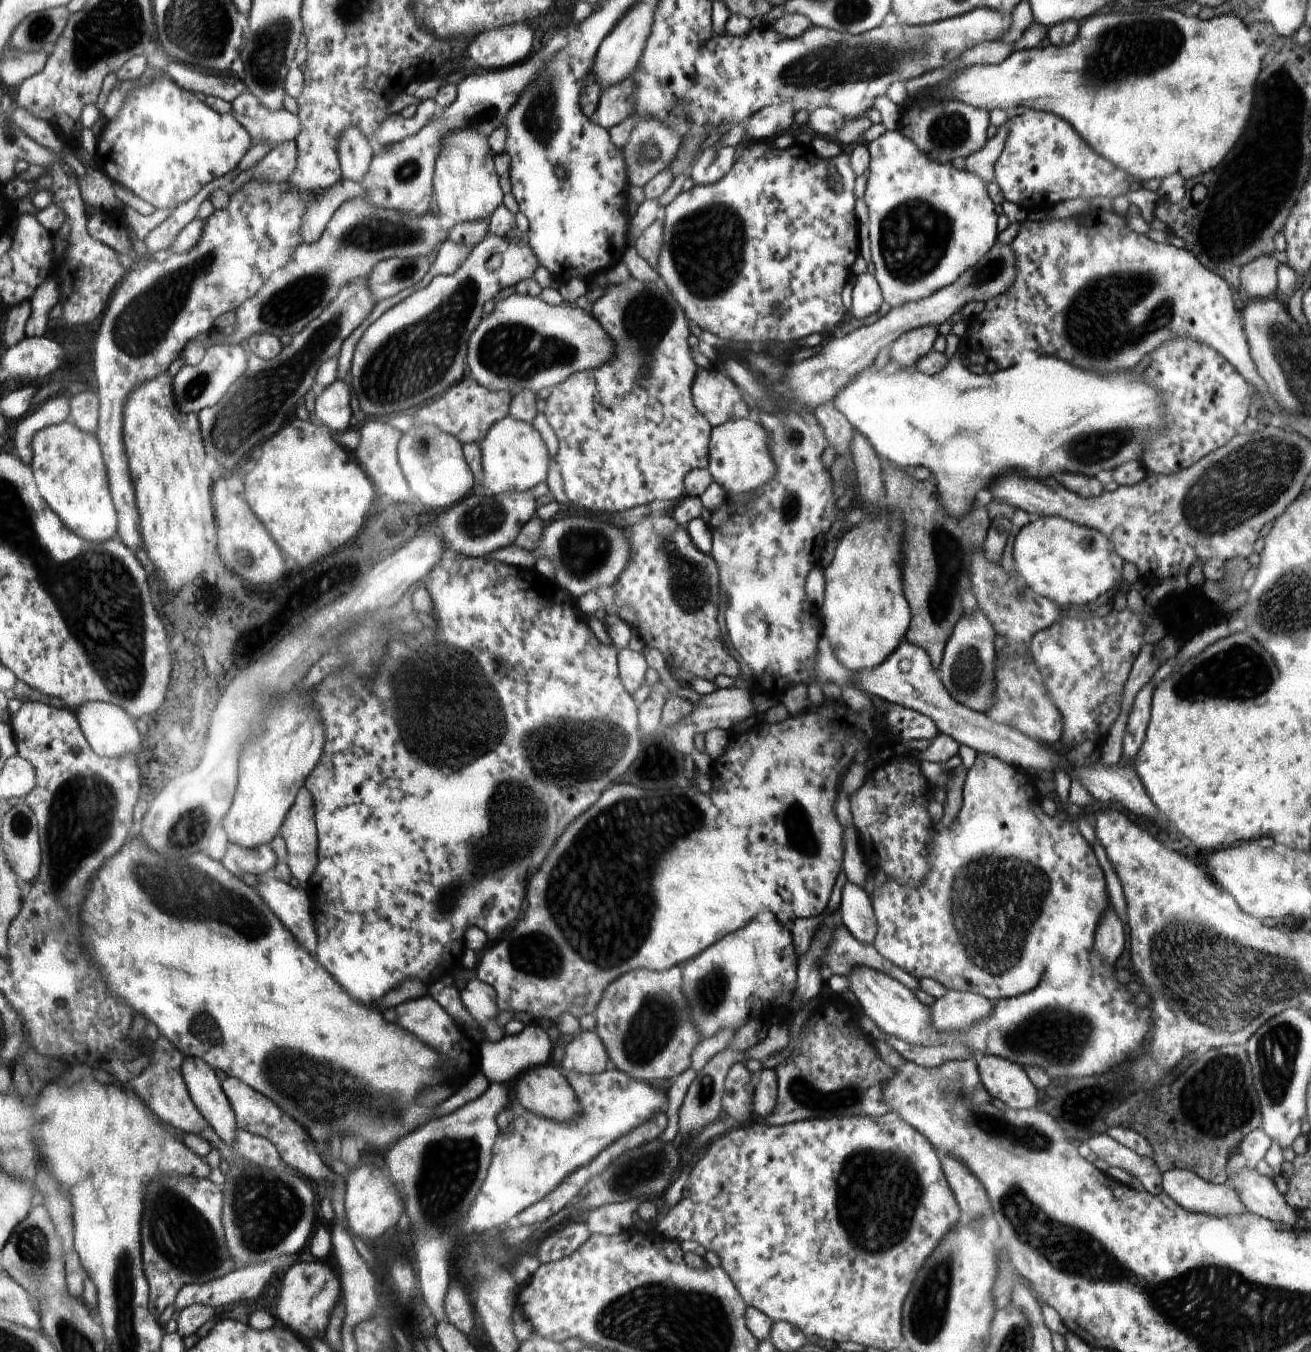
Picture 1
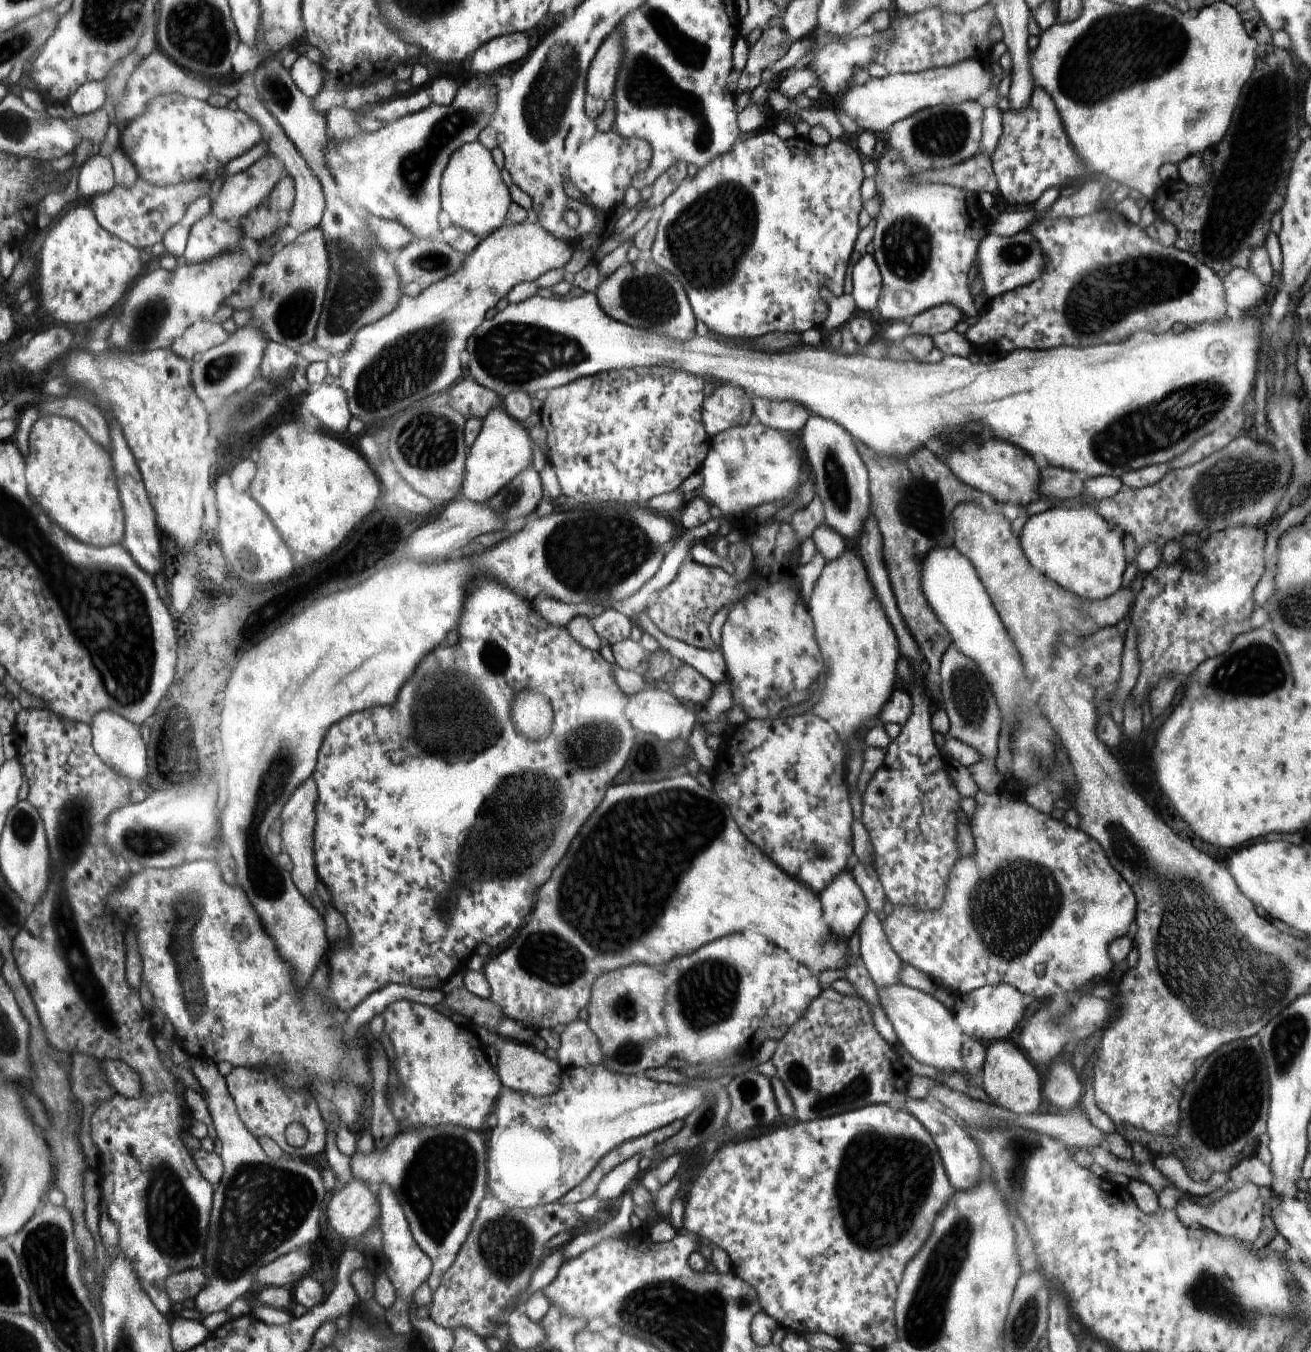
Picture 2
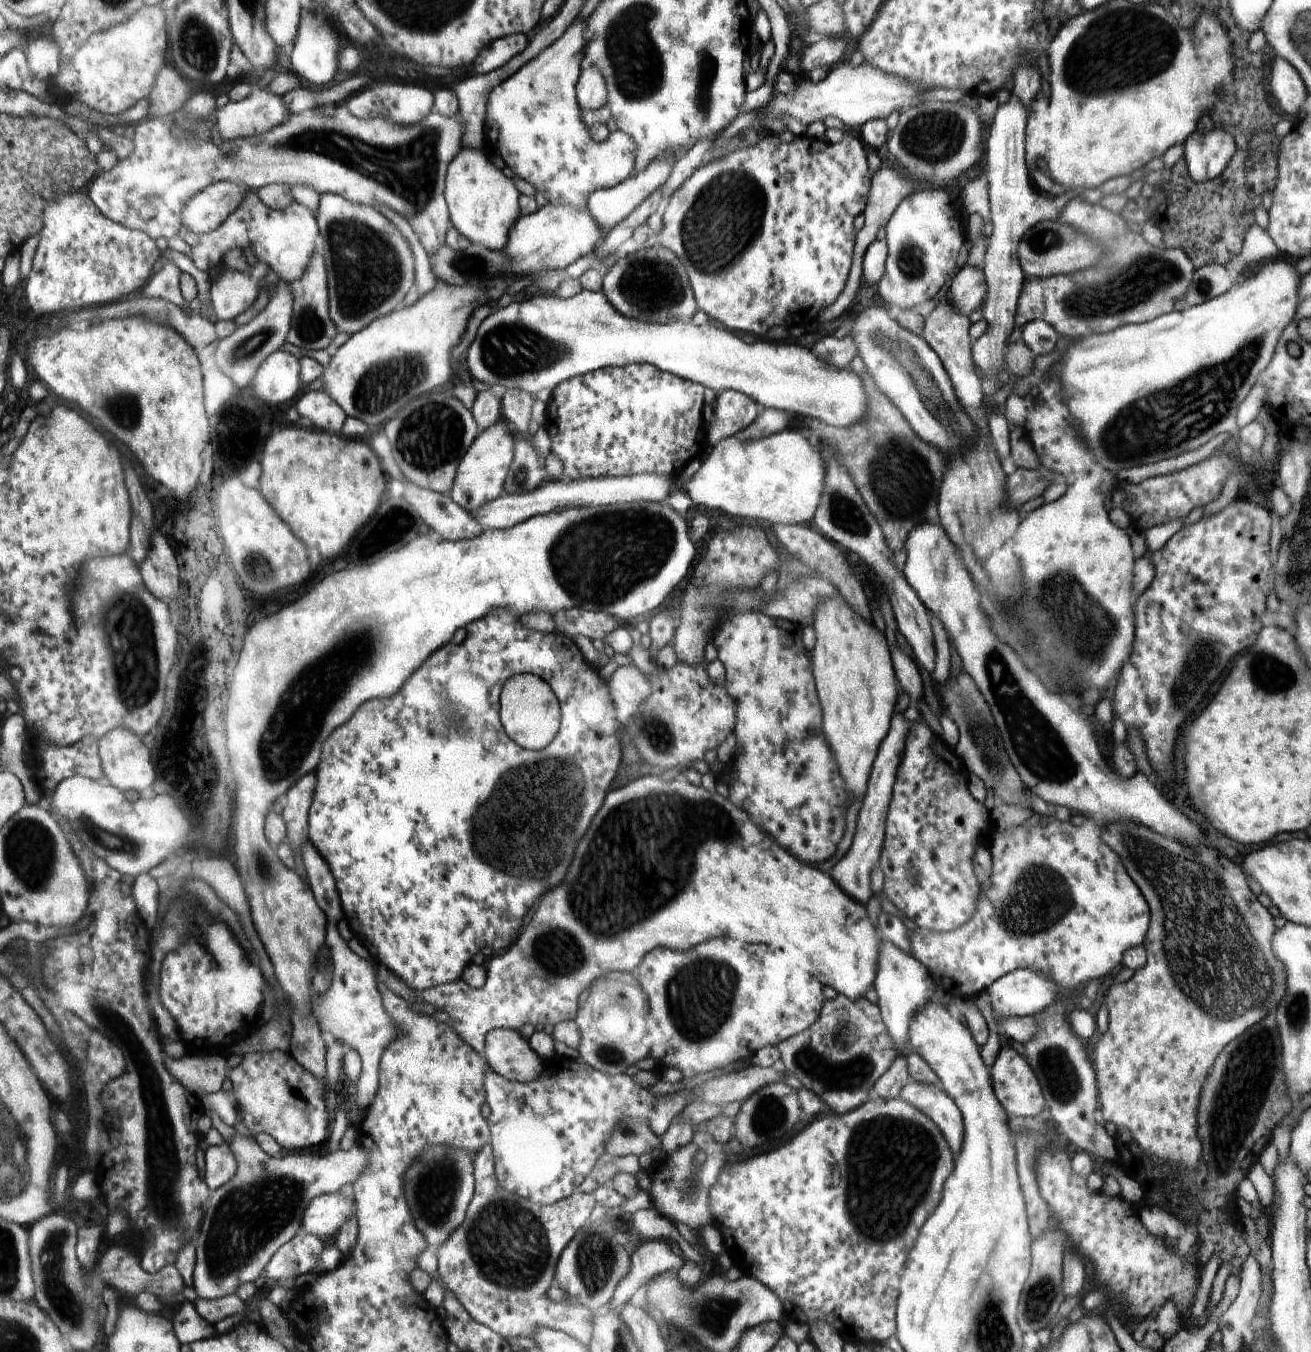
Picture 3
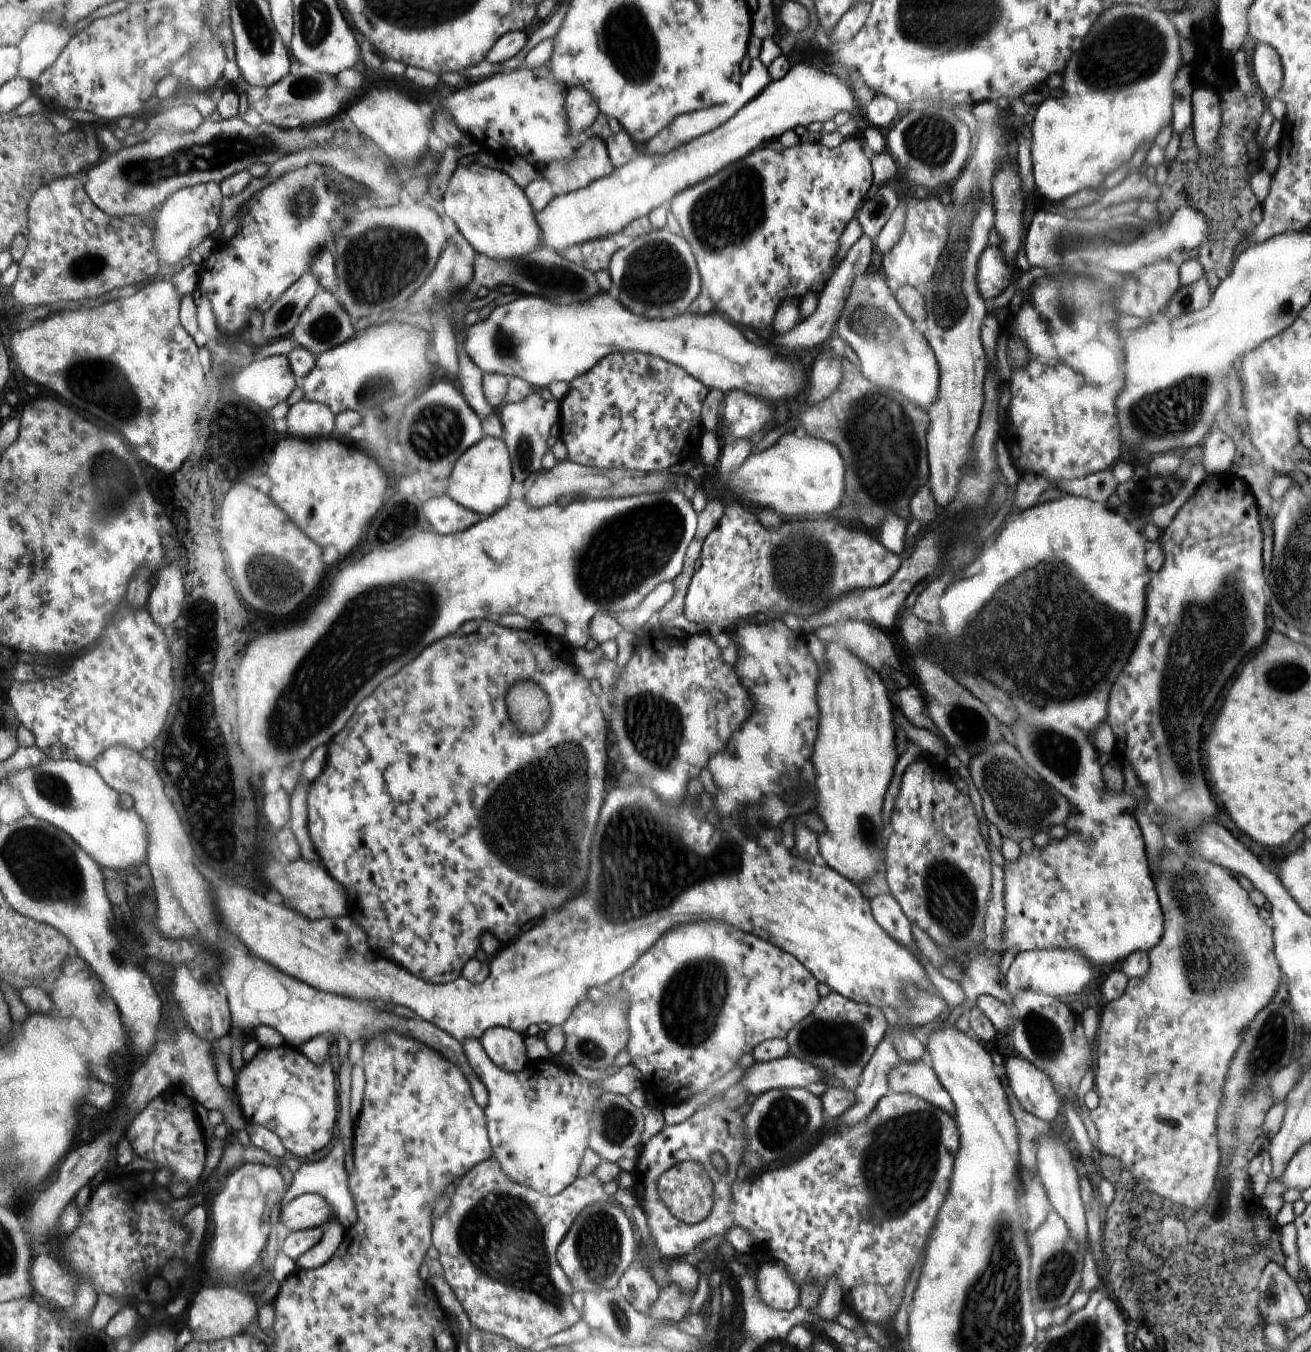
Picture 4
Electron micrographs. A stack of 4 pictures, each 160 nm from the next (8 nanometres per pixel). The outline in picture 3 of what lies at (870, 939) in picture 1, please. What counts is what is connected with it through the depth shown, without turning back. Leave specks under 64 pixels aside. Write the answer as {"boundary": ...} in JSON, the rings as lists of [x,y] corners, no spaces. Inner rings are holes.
{"boundary":[[[880,937],[879,942],[879,962],[876,967],[876,976],[874,982],[874,990],[878,995],[877,1005],[882,1011],[883,1021],[887,1026],[887,1030],[893,1040],[893,1048],[900,1054],[901,1046],[909,1039],[908,1029],[913,1014],[924,1006],[926,1001],[930,1001],[931,991],[928,989],[932,983],[928,969],[918,962],[912,955],[905,953],[903,950],[894,946],[889,940]]]}

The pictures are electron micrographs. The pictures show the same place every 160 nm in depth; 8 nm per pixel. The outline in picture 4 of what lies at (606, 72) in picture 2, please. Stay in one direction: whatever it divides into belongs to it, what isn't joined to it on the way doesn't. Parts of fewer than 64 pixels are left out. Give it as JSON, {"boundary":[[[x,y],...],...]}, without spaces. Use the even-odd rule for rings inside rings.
{"boundary":[[[583,86],[570,89],[567,94],[567,118],[571,129],[580,133],[598,120],[602,110],[597,105],[596,97]]]}

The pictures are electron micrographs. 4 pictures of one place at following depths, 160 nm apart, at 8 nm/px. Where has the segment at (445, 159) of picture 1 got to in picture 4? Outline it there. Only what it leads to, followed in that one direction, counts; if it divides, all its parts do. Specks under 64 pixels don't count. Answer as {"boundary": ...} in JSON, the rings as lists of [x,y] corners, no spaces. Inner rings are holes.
{"boundary":[[[458,165],[440,198],[439,208],[452,218],[477,253],[491,259],[517,259],[540,247],[539,224],[526,192],[511,175],[498,169]]]}

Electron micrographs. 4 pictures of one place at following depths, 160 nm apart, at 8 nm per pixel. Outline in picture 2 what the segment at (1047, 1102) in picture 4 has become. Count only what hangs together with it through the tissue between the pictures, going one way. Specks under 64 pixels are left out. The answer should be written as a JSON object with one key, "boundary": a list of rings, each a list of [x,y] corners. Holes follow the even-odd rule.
{"boundary":[[[1002,1040],[993,1043],[987,1048],[980,1086],[983,1087],[984,1092],[992,1099],[992,1102],[1003,1107],[1004,1110],[1017,1115],[1029,1115],[1036,1112],[1036,1108],[1042,1102],[1042,1094],[1040,1094],[1040,1080],[1038,1080],[1034,1066],[1012,1044]]]}

